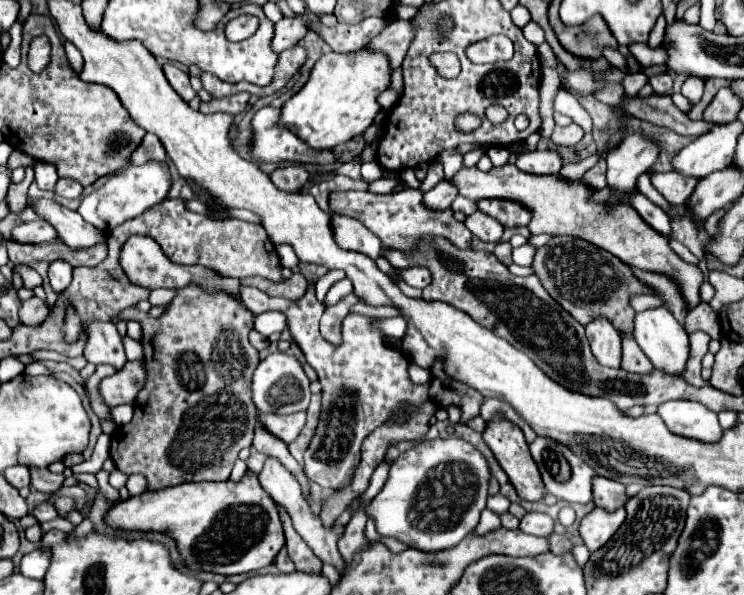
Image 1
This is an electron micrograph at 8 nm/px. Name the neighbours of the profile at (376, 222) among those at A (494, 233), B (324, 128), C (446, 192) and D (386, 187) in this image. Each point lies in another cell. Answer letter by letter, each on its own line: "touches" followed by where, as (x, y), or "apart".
A: touches (467, 228)
B: apart
C: touches (431, 208)
D: touches (379, 194)

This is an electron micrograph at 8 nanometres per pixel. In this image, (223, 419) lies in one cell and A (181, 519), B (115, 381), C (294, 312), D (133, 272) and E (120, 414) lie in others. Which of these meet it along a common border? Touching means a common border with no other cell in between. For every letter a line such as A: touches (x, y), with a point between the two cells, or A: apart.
A: touches (189, 482)
B: touches (144, 381)
C: touches (247, 309)
D: touches (211, 293)
E: touches (130, 420)

